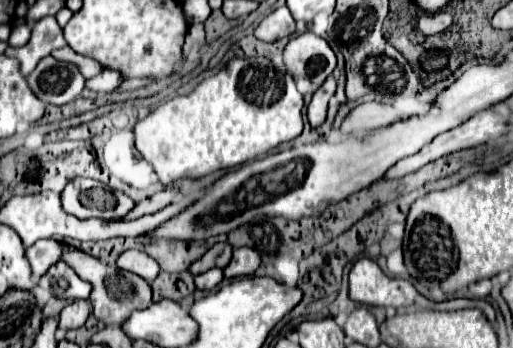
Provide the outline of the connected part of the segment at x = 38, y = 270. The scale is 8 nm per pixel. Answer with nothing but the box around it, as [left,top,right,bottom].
[26,239,62,277]

